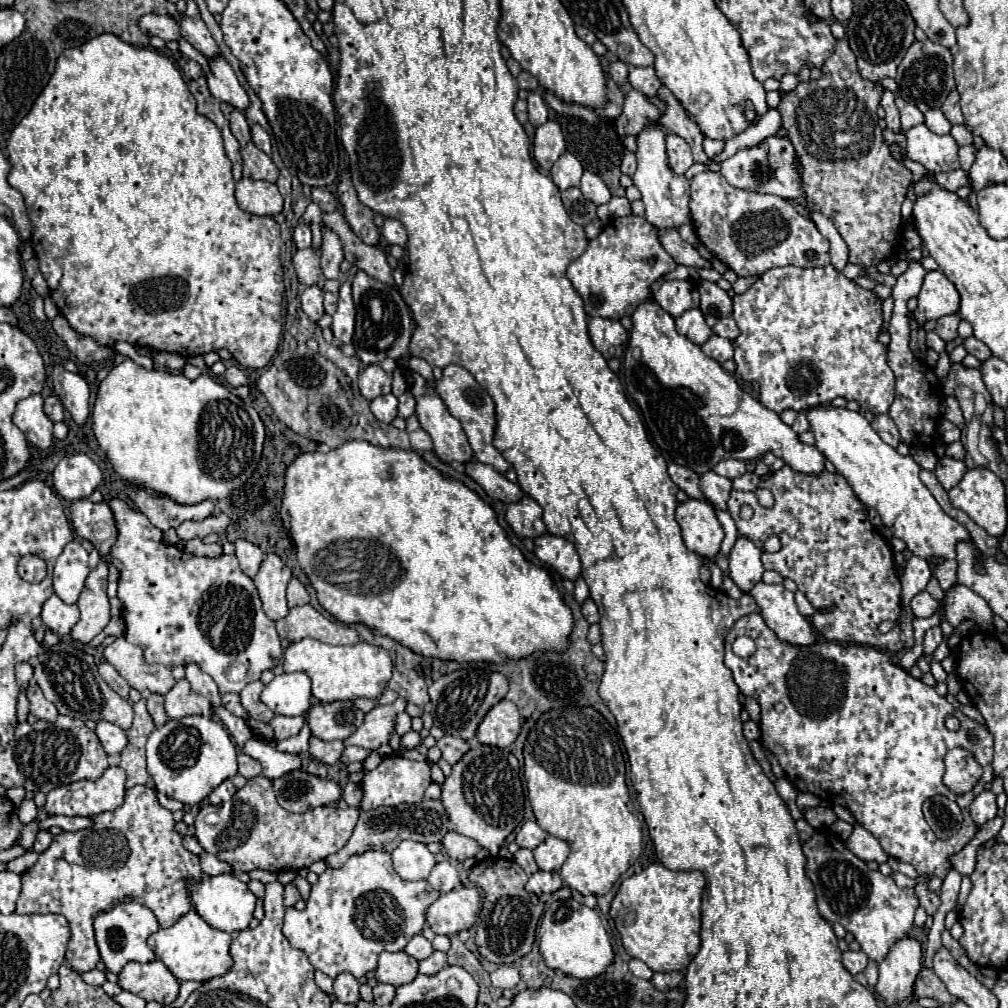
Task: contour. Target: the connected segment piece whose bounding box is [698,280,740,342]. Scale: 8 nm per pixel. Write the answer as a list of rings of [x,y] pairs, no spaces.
[[[700,282],[700,310],[714,334],[734,342],[740,334],[732,318],[732,300],[714,282]]]

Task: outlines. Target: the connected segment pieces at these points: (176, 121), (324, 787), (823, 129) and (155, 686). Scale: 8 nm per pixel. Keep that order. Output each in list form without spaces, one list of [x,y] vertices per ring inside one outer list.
[[[102,34],[102,36],[96,36],[94,40],[88,40],[86,44],[78,46],[78,48],[68,48],[60,54],[58,62],[56,62],[56,72],[52,74],[48,86],[42,90],[42,94],[36,98],[32,110],[22,118],[20,126],[16,126],[16,130],[12,130],[12,136],[6,144],[6,152],[8,152],[8,162],[10,162],[10,174],[8,174],[8,184],[12,188],[16,188],[22,196],[24,196],[24,202],[26,202],[26,212],[28,212],[28,218],[30,218],[30,224],[32,224],[32,248],[36,252],[36,258],[40,262],[40,272],[44,274],[48,286],[50,286],[50,296],[54,300],[54,304],[58,306],[58,310],[62,312],[62,316],[68,320],[68,324],[80,332],[80,334],[88,334],[92,336],[96,342],[108,346],[116,340],[124,340],[124,342],[130,342],[130,344],[138,344],[138,346],[150,346],[152,350],[158,350],[158,352],[176,352],[176,354],[182,354],[186,358],[190,356],[202,356],[210,350],[220,350],[220,348],[226,348],[232,358],[244,366],[244,368],[264,368],[268,366],[268,362],[272,360],[274,352],[278,350],[278,342],[280,342],[280,336],[282,336],[282,298],[284,298],[284,282],[282,282],[282,264],[280,264],[280,248],[282,248],[282,238],[280,238],[280,224],[274,222],[274,218],[270,216],[254,216],[254,214],[248,214],[244,212],[242,208],[238,208],[236,204],[236,198],[234,198],[234,178],[232,178],[232,162],[228,162],[228,156],[224,152],[224,144],[222,144],[222,134],[220,130],[216,128],[214,122],[210,122],[206,116],[200,116],[196,112],[196,100],[194,96],[190,94],[182,74],[176,70],[176,66],[162,54],[154,52],[154,50],[148,50],[148,48],[138,48],[138,46],[132,46],[124,40],[120,40],[118,36],[114,34]]]
[[[306,770],[288,772],[272,784],[278,804],[288,812],[306,812],[316,806],[332,804],[340,798],[340,786],[336,782],[310,776]]]
[[[836,40],[836,50],[822,66],[818,80],[800,82],[790,92],[780,92],[778,112],[782,116],[782,128],[788,130],[788,138],[796,148],[802,164],[802,186],[808,202],[822,214],[826,214],[842,234],[850,248],[850,262],[860,266],[876,266],[882,260],[892,260],[902,248],[902,216],[900,206],[906,190],[912,182],[912,172],[890,156],[888,144],[882,138],[878,126],[876,108],[884,86],[878,82],[864,80],[856,68],[856,58],[848,46],[848,40]]]
[[[116,638],[110,646],[106,646],[104,658],[106,658],[106,660],[126,678],[126,682],[128,682],[132,688],[136,688],[138,692],[148,690],[148,692],[156,692],[156,694],[166,694],[166,692],[176,684],[170,668],[160,666],[160,664],[148,664],[148,662],[144,662],[144,650],[140,650],[140,646],[136,646],[136,644],[126,642],[126,638]]]

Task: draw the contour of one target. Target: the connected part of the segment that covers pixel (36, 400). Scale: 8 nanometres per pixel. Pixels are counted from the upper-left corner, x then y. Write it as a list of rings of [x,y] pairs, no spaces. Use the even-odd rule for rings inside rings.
[[[32,394],[16,404],[12,422],[24,432],[26,440],[32,446],[48,448],[52,444],[52,426],[54,422],[44,414],[44,400],[40,394]]]

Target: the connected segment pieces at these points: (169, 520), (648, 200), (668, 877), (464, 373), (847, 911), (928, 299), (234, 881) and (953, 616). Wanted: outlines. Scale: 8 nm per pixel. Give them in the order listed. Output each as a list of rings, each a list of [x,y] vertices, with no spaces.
[[[128,486],[128,498],[132,504],[162,532],[178,528],[186,520],[204,520],[212,514],[214,504],[210,500],[198,504],[178,504],[164,494],[156,494],[144,486]]]
[[[652,124],[638,134],[636,158],[638,158],[638,170],[632,176],[632,180],[634,180],[634,186],[642,194],[642,202],[646,206],[646,220],[654,224],[658,230],[672,230],[672,228],[678,230],[682,224],[690,224],[692,222],[690,206],[688,206],[690,182],[684,176],[678,176],[676,172],[672,172],[672,168],[668,166],[664,134],[660,130],[660,124]]]
[[[650,864],[640,874],[622,880],[612,900],[610,916],[632,958],[642,960],[654,972],[684,972],[700,950],[700,902],[706,878],[698,870],[674,872],[662,864]]]
[[[450,364],[444,368],[442,378],[436,382],[436,392],[448,406],[450,414],[462,422],[466,438],[474,450],[474,458],[482,464],[490,464],[496,472],[506,474],[510,470],[510,464],[502,458],[502,454],[492,444],[494,430],[496,430],[496,414],[494,414],[494,402],[488,396],[488,392],[474,380],[474,376],[468,370],[456,364]]]
[[[816,832],[802,844],[802,850],[806,854],[806,876],[814,884],[822,918],[830,924],[840,922],[860,942],[862,952],[880,962],[890,946],[914,926],[914,912],[920,906],[914,888],[898,888],[890,876],[870,870],[864,860],[856,858],[844,842],[828,832]]]
[[[928,272],[918,294],[918,308],[914,310],[914,318],[920,326],[928,320],[938,320],[944,314],[956,314],[960,310],[960,294],[956,286],[940,272]]]
[[[218,874],[202,880],[188,880],[186,890],[192,898],[194,910],[216,930],[224,932],[240,932],[246,930],[250,920],[254,918],[254,906],[256,906],[256,896],[248,890],[248,886],[238,880],[234,874]]]
[[[954,584],[944,592],[946,596],[946,620],[956,628],[964,620],[974,620],[980,626],[992,628],[992,610],[976,592],[968,590],[962,584]]]

